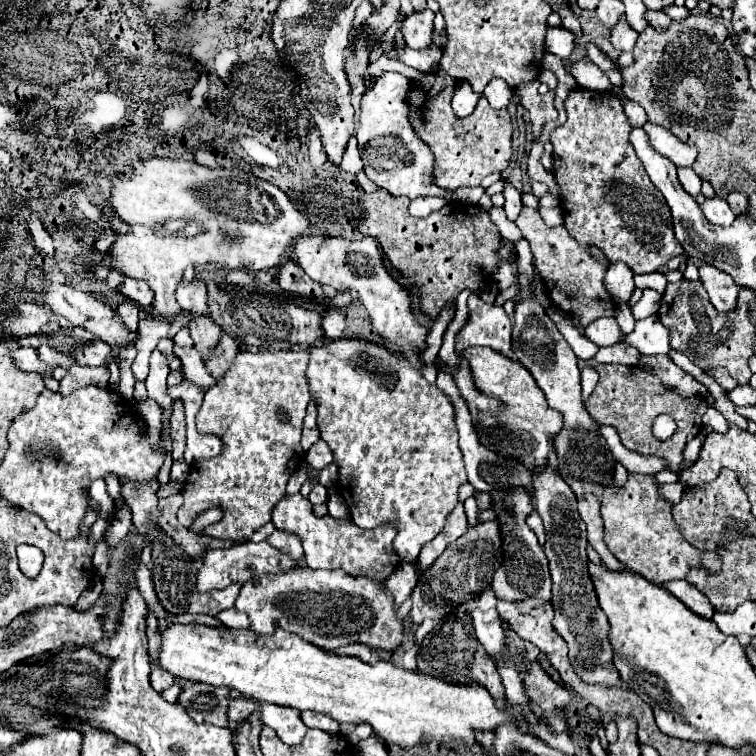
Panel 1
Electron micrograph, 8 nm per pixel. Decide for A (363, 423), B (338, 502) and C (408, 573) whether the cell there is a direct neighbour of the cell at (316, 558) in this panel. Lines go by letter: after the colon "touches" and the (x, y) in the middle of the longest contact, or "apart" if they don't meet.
A: touches (378, 527)
B: touches (338, 517)
C: touches (393, 571)

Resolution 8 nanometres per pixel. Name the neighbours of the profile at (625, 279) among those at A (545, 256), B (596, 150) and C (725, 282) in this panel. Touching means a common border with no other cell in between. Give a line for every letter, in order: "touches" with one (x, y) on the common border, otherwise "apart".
A: touches (605, 286)
B: touches (625, 263)
C: apart

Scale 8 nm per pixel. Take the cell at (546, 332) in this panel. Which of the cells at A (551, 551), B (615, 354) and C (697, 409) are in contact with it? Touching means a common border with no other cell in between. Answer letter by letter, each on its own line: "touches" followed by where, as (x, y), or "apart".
A: touches (576, 504)
B: touches (577, 365)
C: touches (590, 415)

